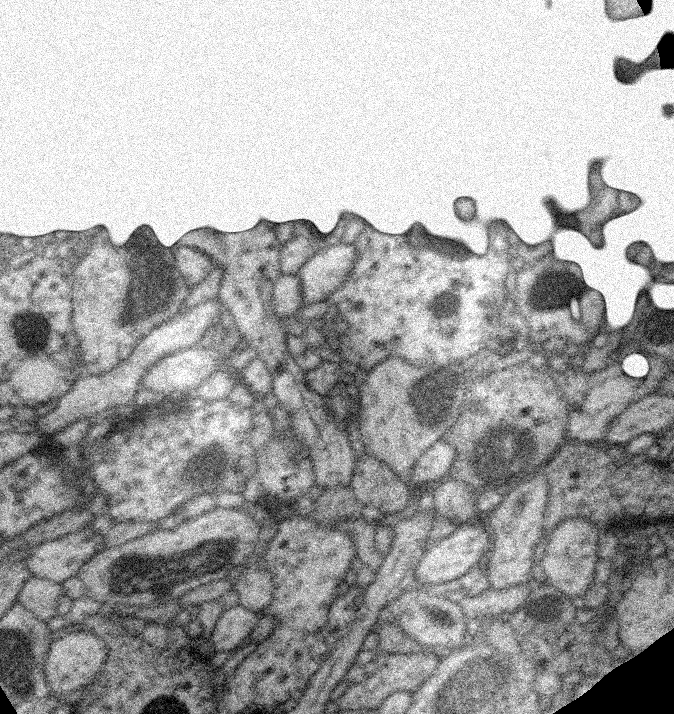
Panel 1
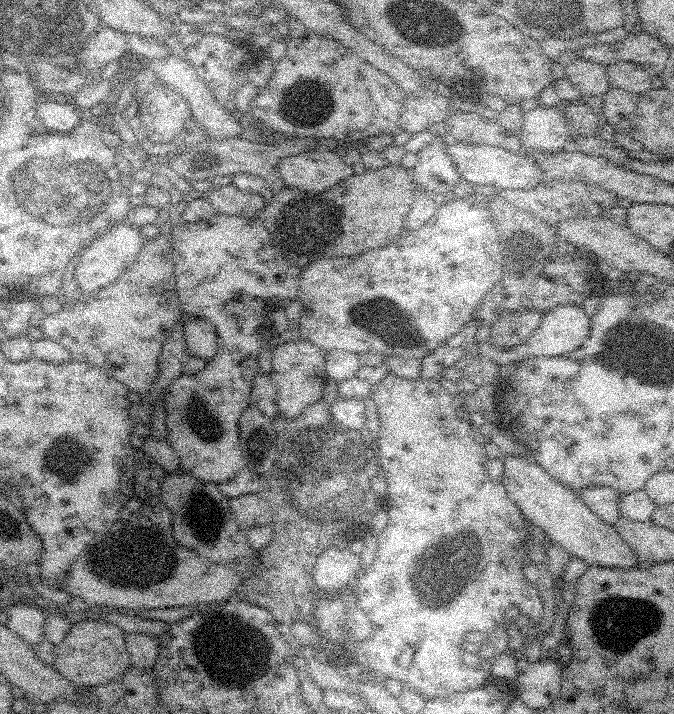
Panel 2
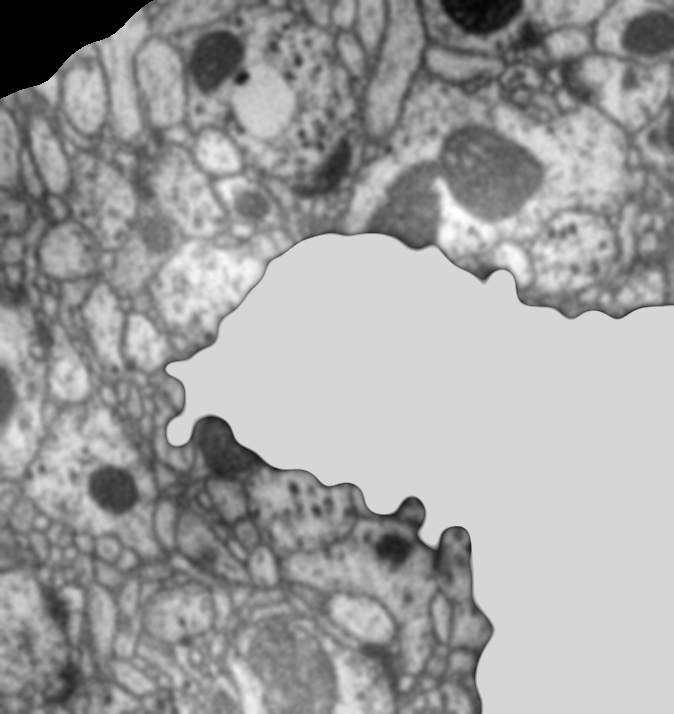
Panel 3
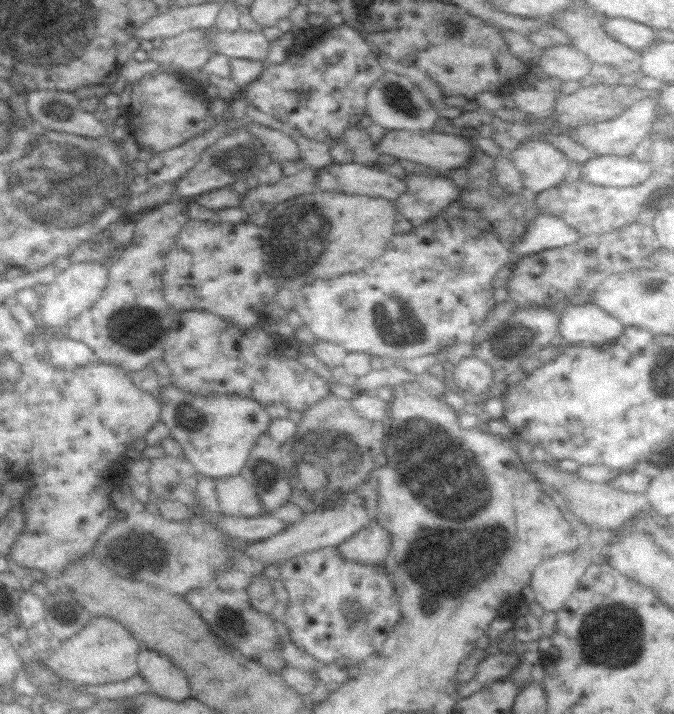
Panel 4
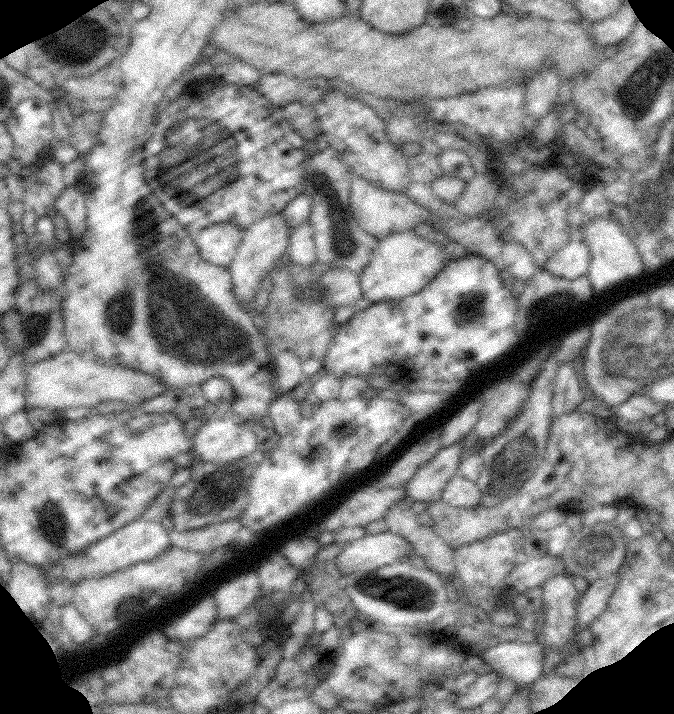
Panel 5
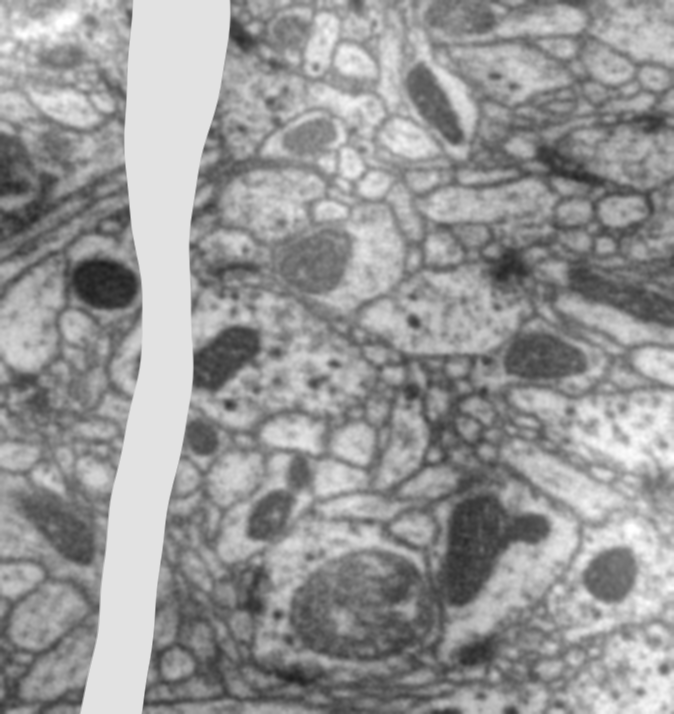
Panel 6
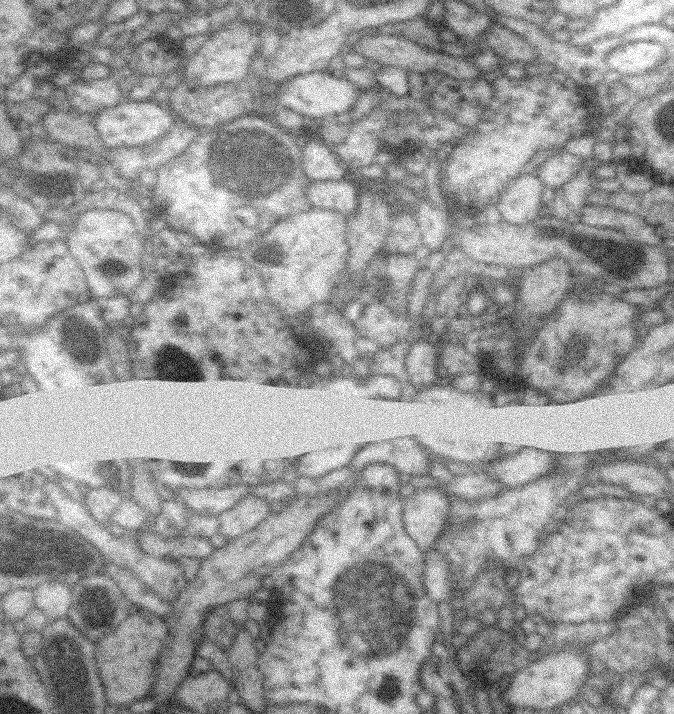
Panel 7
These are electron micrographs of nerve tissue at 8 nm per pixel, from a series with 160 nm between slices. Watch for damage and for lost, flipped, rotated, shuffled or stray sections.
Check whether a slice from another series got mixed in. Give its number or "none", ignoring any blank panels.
none

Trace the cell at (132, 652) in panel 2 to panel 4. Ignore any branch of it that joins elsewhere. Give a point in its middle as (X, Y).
(165, 680)

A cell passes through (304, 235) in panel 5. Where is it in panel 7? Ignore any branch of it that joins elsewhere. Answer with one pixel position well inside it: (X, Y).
(331, 481)

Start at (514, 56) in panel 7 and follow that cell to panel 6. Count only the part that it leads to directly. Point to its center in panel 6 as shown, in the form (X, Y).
(512, 73)

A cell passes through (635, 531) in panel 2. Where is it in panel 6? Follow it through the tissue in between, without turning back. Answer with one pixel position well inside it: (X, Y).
(550, 473)

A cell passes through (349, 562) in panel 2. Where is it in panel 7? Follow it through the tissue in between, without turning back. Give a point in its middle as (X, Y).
(427, 513)

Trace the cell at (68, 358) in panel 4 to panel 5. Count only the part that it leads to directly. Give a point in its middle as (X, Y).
(571, 260)

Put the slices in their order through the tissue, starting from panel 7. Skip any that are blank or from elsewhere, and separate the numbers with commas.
7, 1, 6, 5, 4, 3, 2

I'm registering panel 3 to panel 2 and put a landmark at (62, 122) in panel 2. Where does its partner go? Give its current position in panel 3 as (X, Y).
(230, 703)

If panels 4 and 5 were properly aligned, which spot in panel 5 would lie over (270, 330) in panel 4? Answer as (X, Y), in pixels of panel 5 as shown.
(424, 371)

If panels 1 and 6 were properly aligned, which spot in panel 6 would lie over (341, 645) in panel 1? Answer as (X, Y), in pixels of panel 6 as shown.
(535, 130)

